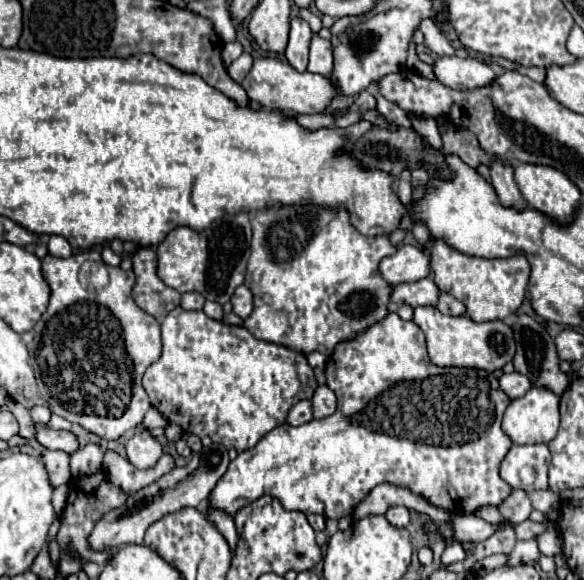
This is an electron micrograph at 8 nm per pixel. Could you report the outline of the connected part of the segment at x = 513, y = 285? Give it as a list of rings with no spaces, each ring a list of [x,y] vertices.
[[[435,240],[431,248],[431,262],[435,284],[443,292],[449,292],[457,300],[461,300],[467,306],[467,314],[475,322],[503,320],[513,314],[525,300],[531,276],[531,266],[525,256],[487,260],[477,256],[465,256],[463,252],[451,248],[445,240]]]

